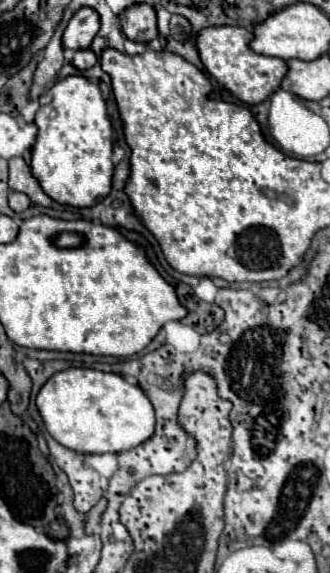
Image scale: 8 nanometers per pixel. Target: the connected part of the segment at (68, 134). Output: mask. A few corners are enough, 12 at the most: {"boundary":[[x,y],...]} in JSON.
{"boundary":[[85,77],[39,97],[31,173],[61,205],[111,191],[107,105]]}

